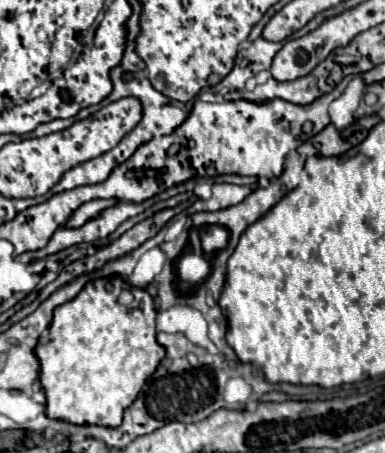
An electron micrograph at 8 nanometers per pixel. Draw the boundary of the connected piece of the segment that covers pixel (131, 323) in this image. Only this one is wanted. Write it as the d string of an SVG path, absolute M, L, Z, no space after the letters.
M120 275L100 277L86 283L74 299L54 309L48 335L40 337L36 345L36 357L40 359L40 383L48 399L48 417L64 419L74 425L92 423L118 427L122 423L124 409L134 403L146 379L156 371L160 359L164 357L164 347L156 341L154 297L142 287L132 287L134 301L130 305L120 305L118 297L122 289L130 289L130 283Z

